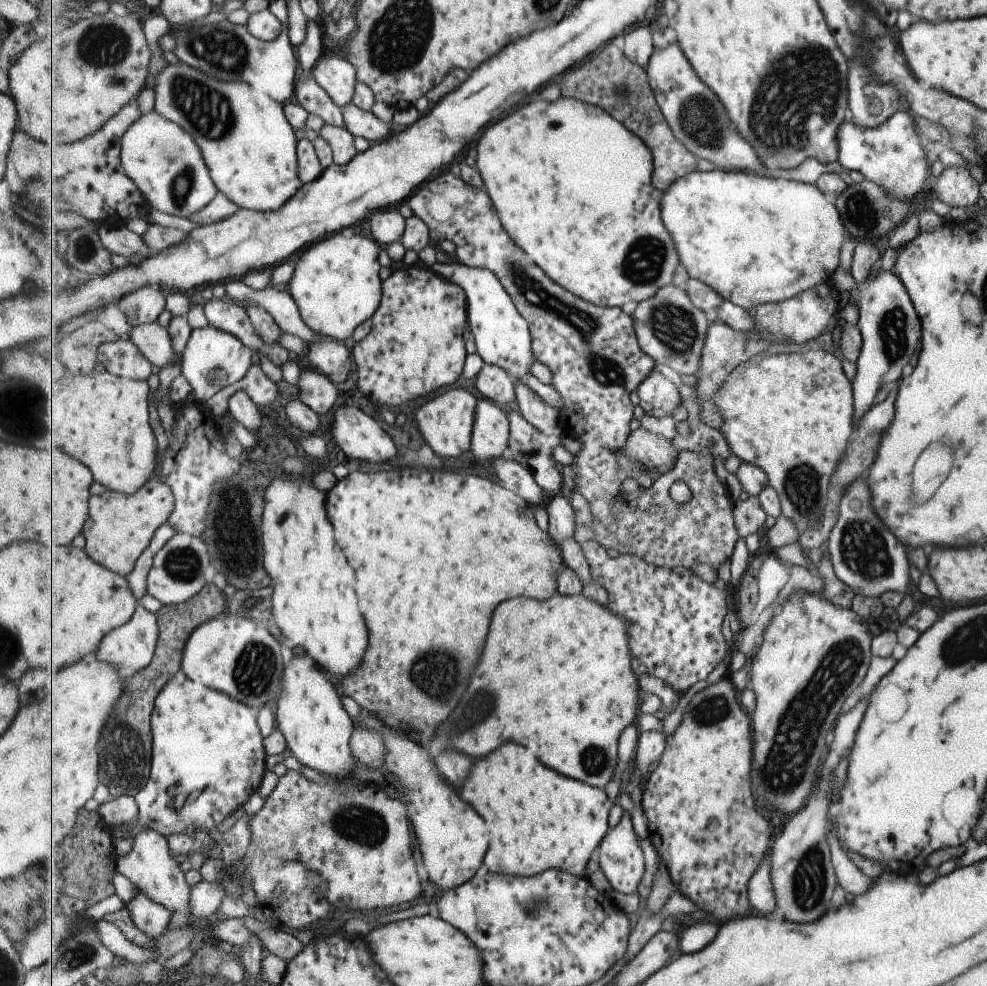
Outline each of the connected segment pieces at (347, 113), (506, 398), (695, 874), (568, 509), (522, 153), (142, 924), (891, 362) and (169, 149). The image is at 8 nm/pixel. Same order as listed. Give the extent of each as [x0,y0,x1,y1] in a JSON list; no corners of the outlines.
[[342,101,393,144],[476,363,516,404],[641,679,772,919],[548,495,575,545],[477,98,679,308],[127,891,173,938],[853,271,921,428],[121,110,220,219]]

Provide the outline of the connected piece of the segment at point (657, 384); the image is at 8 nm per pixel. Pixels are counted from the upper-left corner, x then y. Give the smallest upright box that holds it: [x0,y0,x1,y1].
[637,370,681,417]

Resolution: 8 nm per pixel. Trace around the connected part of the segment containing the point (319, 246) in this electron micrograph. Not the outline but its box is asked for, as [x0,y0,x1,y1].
[290,231,384,340]

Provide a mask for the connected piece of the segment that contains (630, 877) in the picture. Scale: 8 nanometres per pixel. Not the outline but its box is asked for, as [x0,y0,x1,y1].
[597,814,647,895]

